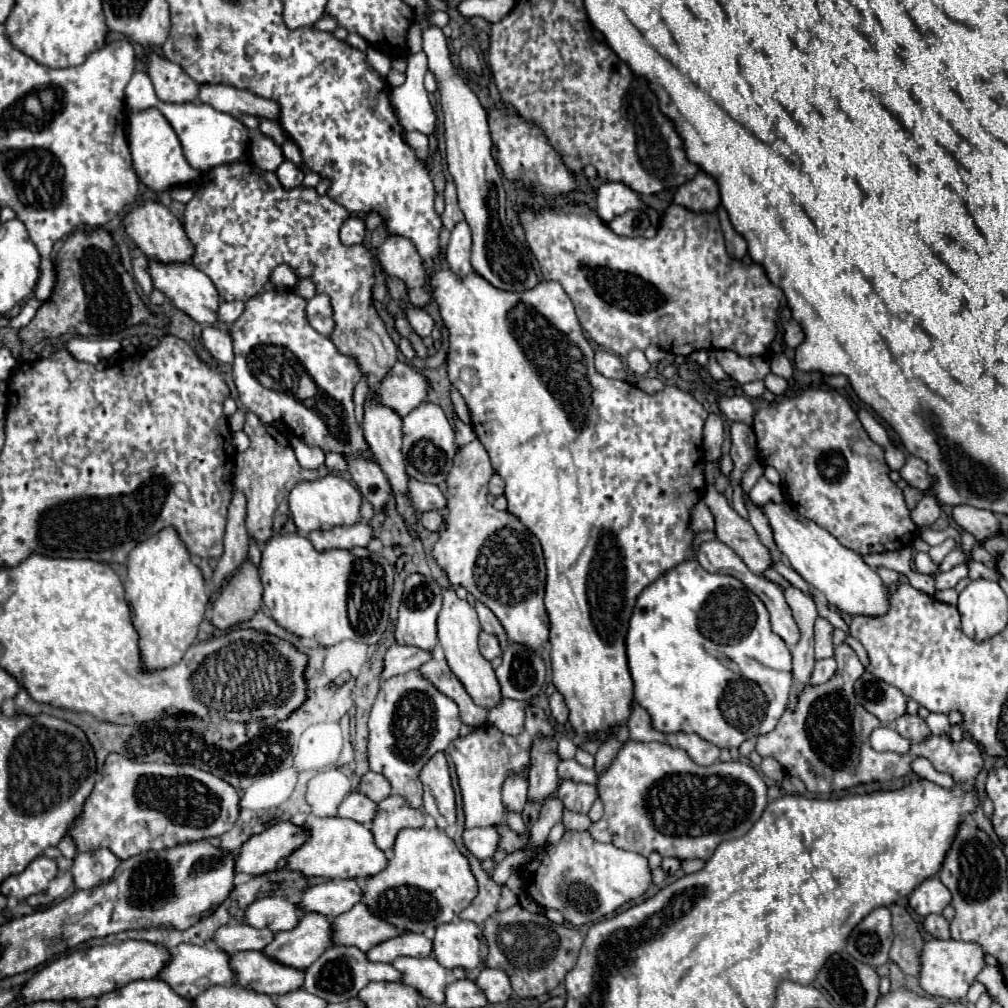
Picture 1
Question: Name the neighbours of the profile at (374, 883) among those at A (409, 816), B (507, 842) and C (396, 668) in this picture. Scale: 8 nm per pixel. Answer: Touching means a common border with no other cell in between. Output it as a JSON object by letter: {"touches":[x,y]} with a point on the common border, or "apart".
{"A":{"touches":[397,833]},"B":"apart","C":"apart"}

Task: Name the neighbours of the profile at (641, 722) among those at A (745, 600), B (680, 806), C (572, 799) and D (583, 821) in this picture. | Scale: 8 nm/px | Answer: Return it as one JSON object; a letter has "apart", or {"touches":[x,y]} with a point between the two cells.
{"A":{"touches":[650,718]},"B":{"touches":[649,741]},"C":"apart","D":"apart"}

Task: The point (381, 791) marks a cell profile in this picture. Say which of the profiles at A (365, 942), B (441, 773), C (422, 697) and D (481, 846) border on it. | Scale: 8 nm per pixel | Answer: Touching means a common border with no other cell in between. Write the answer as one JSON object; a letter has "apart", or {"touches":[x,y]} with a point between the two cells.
{"A":"apart","B":"apart","C":{"touches":[384,777]},"D":"apart"}

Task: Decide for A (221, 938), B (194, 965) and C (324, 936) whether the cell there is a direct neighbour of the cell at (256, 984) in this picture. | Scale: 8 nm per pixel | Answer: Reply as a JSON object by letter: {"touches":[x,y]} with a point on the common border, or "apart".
{"A":{"touches":[244,950]},"B":{"touches":[232,968]},"C":{"touches":[280,962]}}

